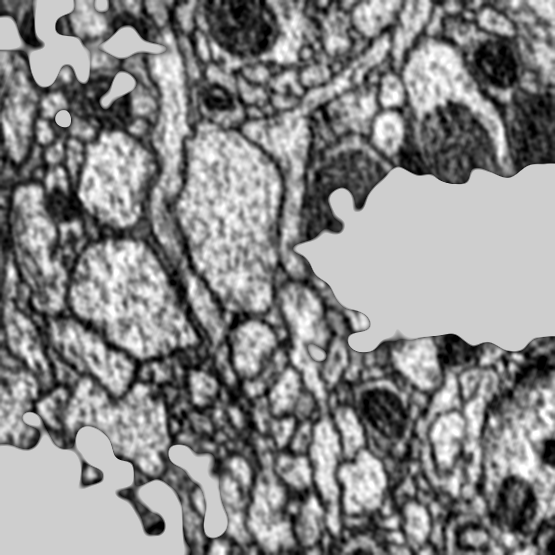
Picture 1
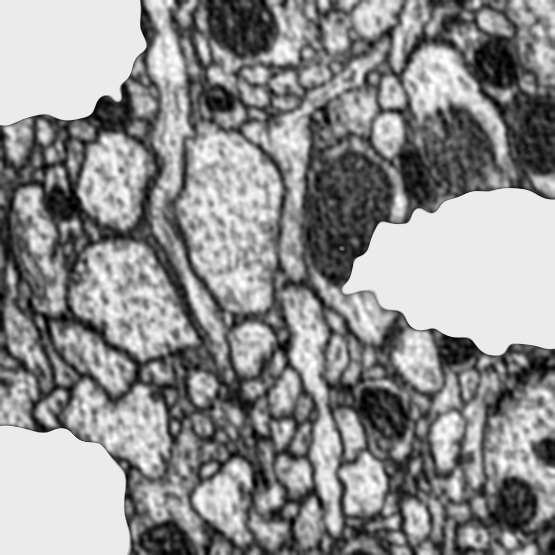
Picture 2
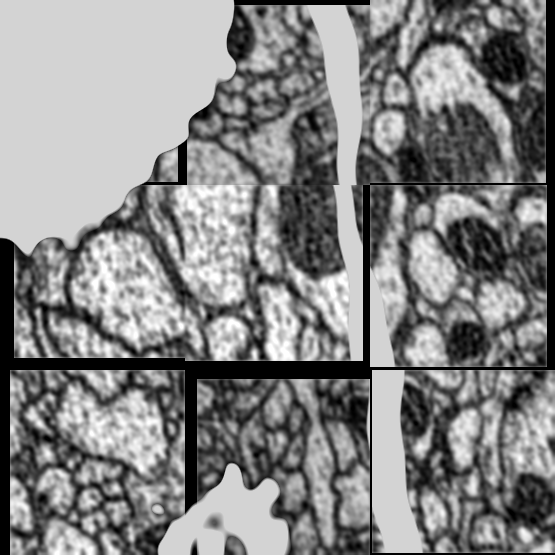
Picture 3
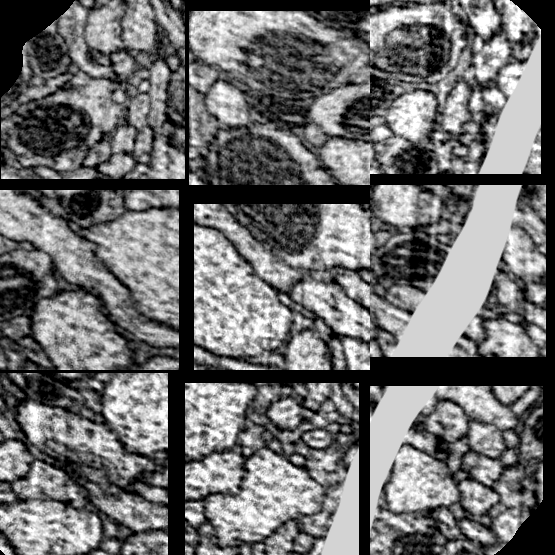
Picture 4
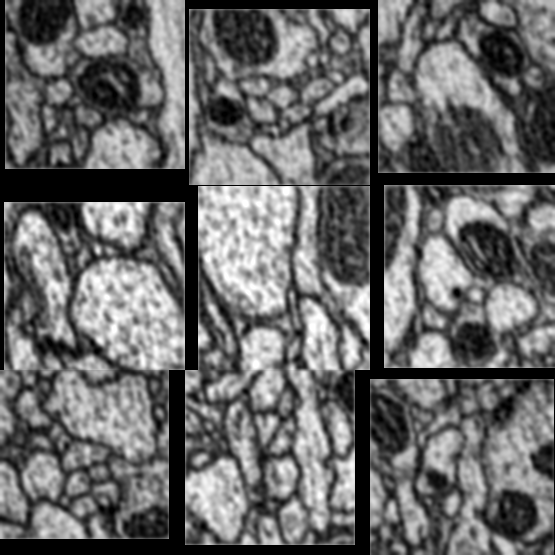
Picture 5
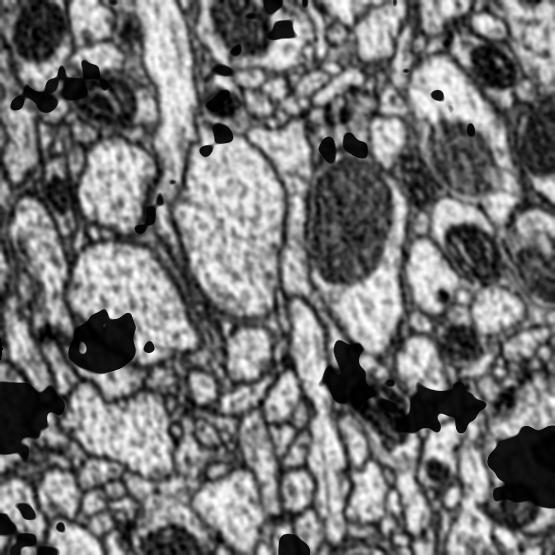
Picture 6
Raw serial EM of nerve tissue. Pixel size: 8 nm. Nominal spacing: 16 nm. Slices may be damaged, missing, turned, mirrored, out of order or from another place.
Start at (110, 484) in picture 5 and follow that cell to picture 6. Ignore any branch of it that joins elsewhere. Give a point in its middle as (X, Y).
(124, 511)

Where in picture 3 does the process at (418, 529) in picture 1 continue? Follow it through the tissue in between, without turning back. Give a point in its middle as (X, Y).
(435, 519)

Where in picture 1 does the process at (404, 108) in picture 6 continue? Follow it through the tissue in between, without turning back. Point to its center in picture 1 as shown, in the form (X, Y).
(391, 93)

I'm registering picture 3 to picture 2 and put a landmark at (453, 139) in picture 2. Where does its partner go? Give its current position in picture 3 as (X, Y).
(457, 135)

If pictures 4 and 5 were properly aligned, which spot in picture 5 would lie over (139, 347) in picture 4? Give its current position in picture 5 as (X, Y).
(148, 245)

